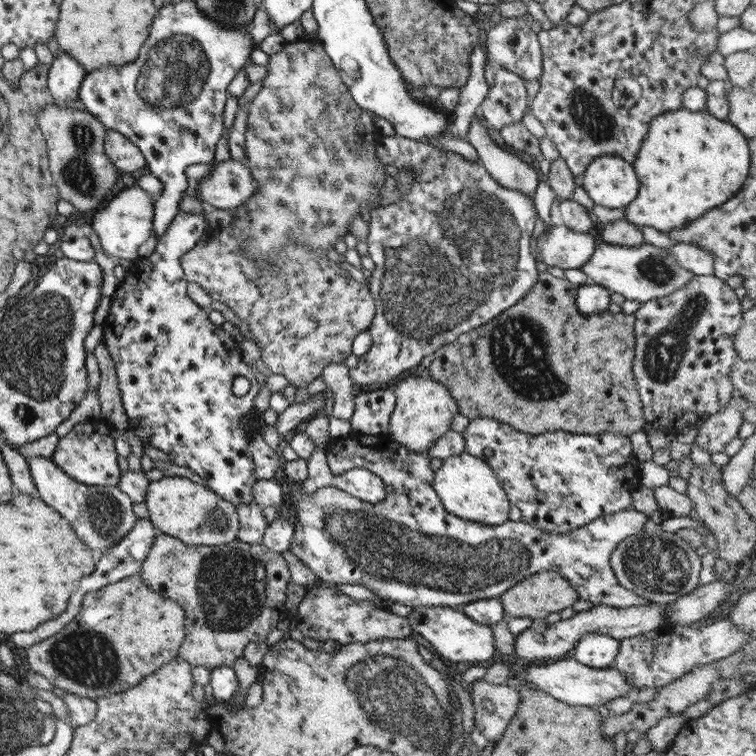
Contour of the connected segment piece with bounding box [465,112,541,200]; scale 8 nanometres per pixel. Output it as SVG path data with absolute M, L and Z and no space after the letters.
M478 112L473 114L465 134L465 140L475 149L479 164L488 172L488 176L497 182L497 185L519 192L532 200L541 181L537 172L497 145L489 136L482 120Z

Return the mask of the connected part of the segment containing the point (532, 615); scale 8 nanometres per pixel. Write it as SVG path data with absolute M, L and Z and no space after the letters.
M554 570L539 571L523 578L498 596L498 599L503 606L505 619L527 617L533 621L544 620L551 612L559 613L561 609L571 607L578 600L577 591Z

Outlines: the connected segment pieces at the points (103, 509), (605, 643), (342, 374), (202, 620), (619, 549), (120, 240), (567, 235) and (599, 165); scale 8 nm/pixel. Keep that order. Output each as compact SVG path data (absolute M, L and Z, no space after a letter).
M31 458L27 460L27 468L36 495L67 520L75 536L91 550L93 562L96 563L107 548L115 546L117 540L121 540L121 536L125 536L131 530L136 518L131 509L132 502L117 485L106 487L81 484L69 478L49 459Z
M585 633L573 646L571 659L588 668L607 669L618 653L619 641L603 633Z
M344 362L331 363L321 369L321 380L331 398L331 415L337 420L349 422L354 409L354 398L351 395L352 380Z
M159 533L153 538L139 576L153 592L183 609L186 633L178 648L178 658L209 671L219 666L232 667L235 660L242 658L243 648L248 642L264 642L267 633L287 616L285 592L292 575L281 553L267 549L263 543L246 543L236 538L223 545L195 546Z
M659 525L644 526L641 531L623 537L609 555L609 566L617 582L633 594L651 603L665 605L691 592L699 584L700 556L675 533L661 530Z
M133 186L121 189L113 198L107 200L99 209L88 213L86 223L99 239L103 253L113 260L123 259L135 262L138 259L137 249L151 233L153 217L153 198Z
M556 222L547 233L541 233L535 242L535 258L548 268L576 270L581 267L593 253L595 242L587 233L568 230Z
M603 155L586 166L581 187L593 205L624 210L636 198L639 182L632 163Z

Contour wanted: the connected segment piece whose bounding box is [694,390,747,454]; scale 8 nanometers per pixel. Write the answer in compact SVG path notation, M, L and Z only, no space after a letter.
M736 390L733 391L731 401L698 426L695 444L709 454L723 450L731 438L738 436L746 405L744 397Z

